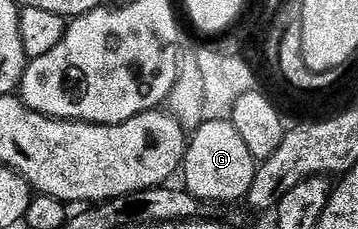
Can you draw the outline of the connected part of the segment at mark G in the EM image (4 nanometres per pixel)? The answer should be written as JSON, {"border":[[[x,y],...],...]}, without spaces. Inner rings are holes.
{"border":[[[231,119],[227,120],[204,120],[191,133],[188,148],[184,151],[184,162],[182,165],[182,187],[198,201],[212,204],[232,204],[235,200],[243,201],[248,195],[250,186],[254,186],[254,174],[258,167],[258,161],[250,154],[246,141],[234,130]]]}

